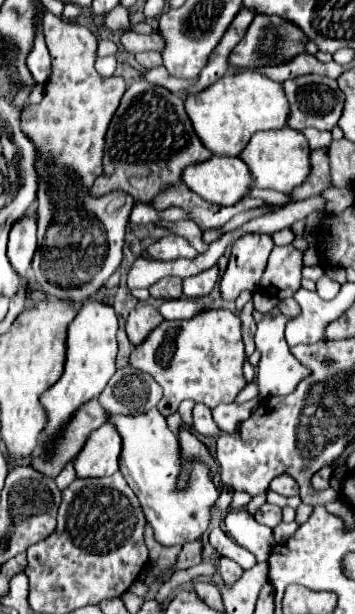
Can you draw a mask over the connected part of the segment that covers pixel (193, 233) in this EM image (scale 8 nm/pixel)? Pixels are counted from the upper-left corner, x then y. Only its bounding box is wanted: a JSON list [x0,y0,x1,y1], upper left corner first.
[159,220,207,252]

